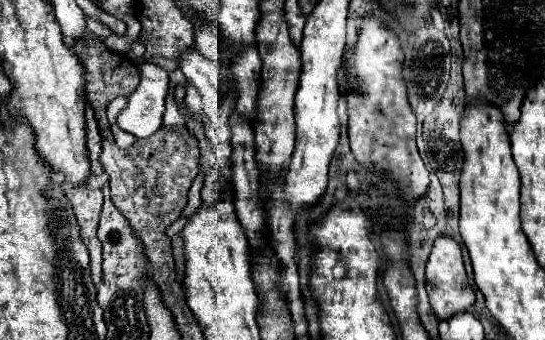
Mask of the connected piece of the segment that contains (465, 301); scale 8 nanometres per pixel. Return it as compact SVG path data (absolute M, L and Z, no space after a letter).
M437 237L433 251L427 261L427 293L431 299L431 309L435 311L437 319L451 319L451 315L469 311L475 303L475 291L469 285L465 267L463 267L463 257L461 257L461 247L451 239L451 237Z

